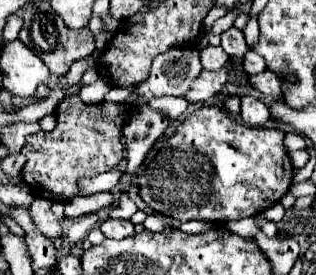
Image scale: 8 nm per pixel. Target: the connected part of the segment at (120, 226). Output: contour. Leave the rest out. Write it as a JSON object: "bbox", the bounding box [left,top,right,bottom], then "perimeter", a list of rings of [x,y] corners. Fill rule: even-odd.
{"bbox":[100,218,134,238],"perimeter":[[[108,218],[106,222],[100,224],[100,230],[106,234],[106,238],[126,238],[134,234],[134,224],[130,220]]]}

